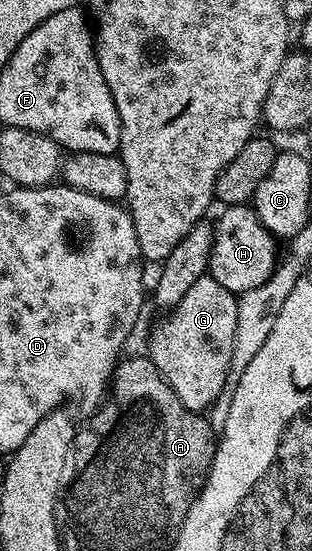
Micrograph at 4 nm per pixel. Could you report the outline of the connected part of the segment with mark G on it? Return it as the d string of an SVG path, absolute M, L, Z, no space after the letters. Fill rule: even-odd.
M205 276L185 292L181 302L163 316L151 330L152 364L163 379L177 392L177 400L196 412L210 411L224 397L227 378L232 377L233 340L237 340L238 297L221 288L217 280Z

